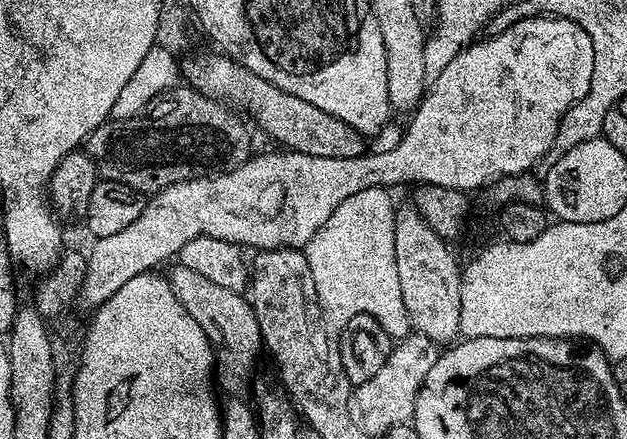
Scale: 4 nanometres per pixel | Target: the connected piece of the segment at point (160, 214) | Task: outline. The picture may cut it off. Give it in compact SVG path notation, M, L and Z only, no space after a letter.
M526 16L520 17L518 20L507 24L507 27L500 34L495 34L492 38L483 36L472 42L457 56L453 56L453 60L449 60L449 64L445 64L441 76L434 78L427 86L422 101L410 115L410 118L412 117L411 123L408 124L407 130L405 126L397 148L393 148L393 152L377 152L376 154L368 152L356 158L330 158L329 156L305 156L296 150L279 148L276 149L276 154L257 155L256 153L249 157L246 162L241 163L239 167L233 168L226 174L191 178L189 181L170 185L169 188L152 195L144 203L143 210L137 220L133 220L128 227L121 229L116 235L101 237L93 242L91 252L89 250L86 257L87 271L85 272L83 286L79 289L78 305L83 305L87 312L94 311L102 302L109 300L109 296L113 296L113 292L117 292L117 288L124 286L128 280L133 280L133 276L141 276L159 267L157 265L178 255L185 244L197 238L225 240L240 248L252 246L252 251L255 252L306 247L307 242L313 240L313 232L317 232L317 228L321 228L321 224L325 224L325 220L329 220L329 216L333 216L333 208L337 208L337 204L341 204L341 200L349 200L349 196L353 196L353 192L365 192L365 188L396 188L395 186L403 186L406 182L415 182L414 184L472 192L471 190L477 189L478 186L490 187L496 180L507 175L526 174L534 171L535 165L541 160L541 156L545 156L545 152L549 152L549 144L553 144L553 136L557 136L557 128L561 124L565 112L569 112L569 108L573 108L573 104L582 100L583 90L587 90L587 78L591 78L591 43L588 42L586 34L583 34L583 30L579 30L568 22L531 22Z

